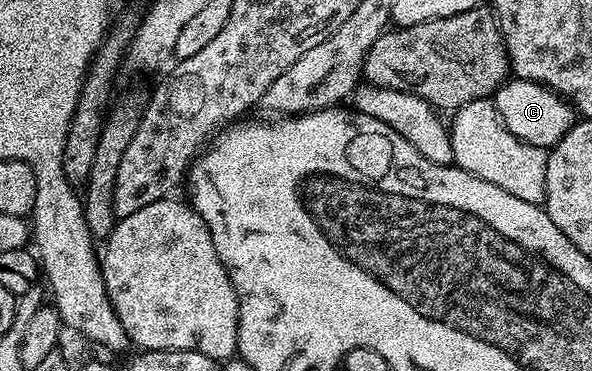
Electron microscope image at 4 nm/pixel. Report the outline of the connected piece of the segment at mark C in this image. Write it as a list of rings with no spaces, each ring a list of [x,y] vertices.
[[[505,79],[494,93],[494,103],[500,120],[512,134],[519,140],[525,140],[528,144],[545,150],[559,142],[572,129],[574,123],[571,103],[554,89],[534,80]]]

